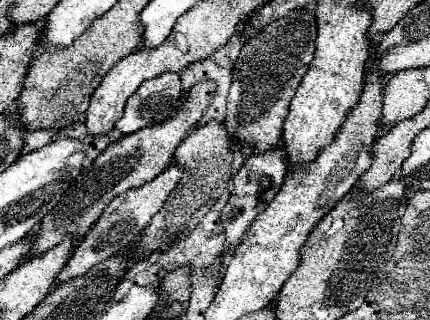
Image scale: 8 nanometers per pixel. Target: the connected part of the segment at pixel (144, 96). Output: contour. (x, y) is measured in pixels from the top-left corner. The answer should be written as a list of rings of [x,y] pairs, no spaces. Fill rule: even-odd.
[[[163,73],[151,81],[145,81],[135,95],[129,97],[123,117],[115,123],[115,129],[123,135],[135,133],[143,127],[163,123],[177,111],[181,97],[181,79],[177,73]]]

